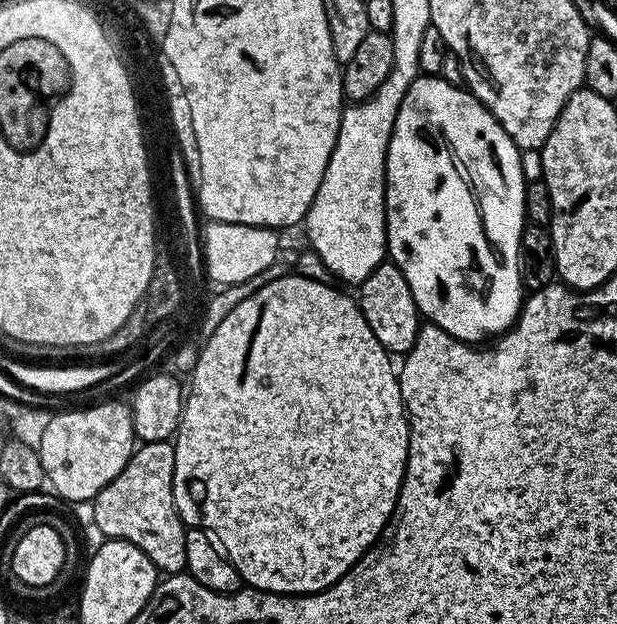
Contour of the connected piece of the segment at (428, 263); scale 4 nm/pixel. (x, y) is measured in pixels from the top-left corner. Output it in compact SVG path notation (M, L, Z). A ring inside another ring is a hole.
M419 75L411 83L411 87L407 87L407 95L403 95L403 103L399 103L399 115L395 115L395 127L385 160L385 243L392 264L397 265L399 271L403 271L403 279L407 279L411 287L411 295L422 318L447 331L447 335L457 341L485 343L496 339L515 324L517 314L521 312L523 286L517 256L525 217L527 184L521 170L521 155L522 150L509 138L507 131L503 131L495 115L491 115L491 111L487 111L487 107L483 107L483 103L479 103L479 99L475 99L475 95L468 89L453 85L440 75Z

